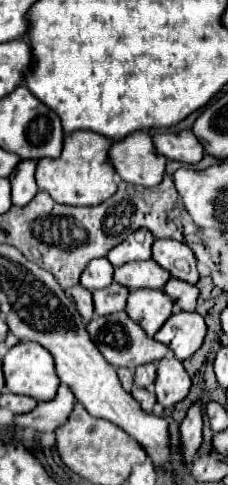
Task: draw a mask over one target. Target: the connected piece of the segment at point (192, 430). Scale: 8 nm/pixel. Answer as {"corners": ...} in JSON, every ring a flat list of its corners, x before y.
{"corners":[[193,404,187,412,185,420,179,426,181,434,181,456,185,464,193,462,193,456,197,454,201,446,201,428,203,428,203,408,201,404]]}

